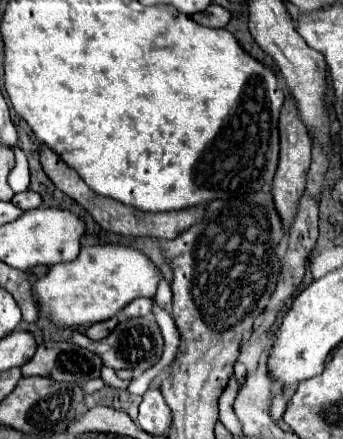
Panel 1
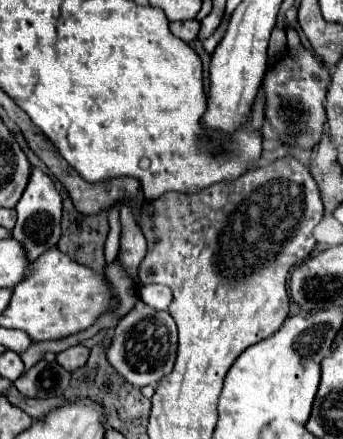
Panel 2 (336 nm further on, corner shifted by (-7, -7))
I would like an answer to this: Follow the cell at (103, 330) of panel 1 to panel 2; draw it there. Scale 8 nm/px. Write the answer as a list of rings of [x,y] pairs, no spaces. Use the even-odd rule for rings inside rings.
[[[75,345],[75,347],[69,347],[61,353],[57,353],[57,363],[61,363],[67,371],[75,371],[85,365],[87,357],[89,357],[89,349],[83,345]]]

